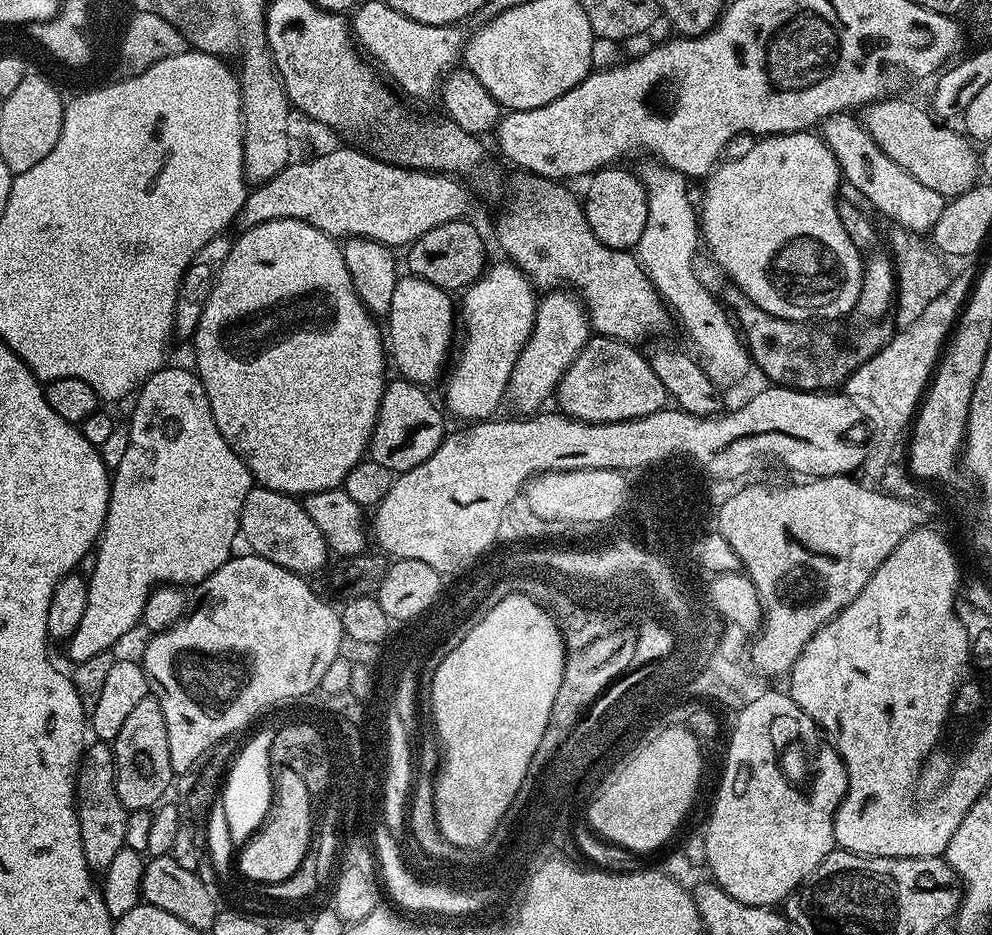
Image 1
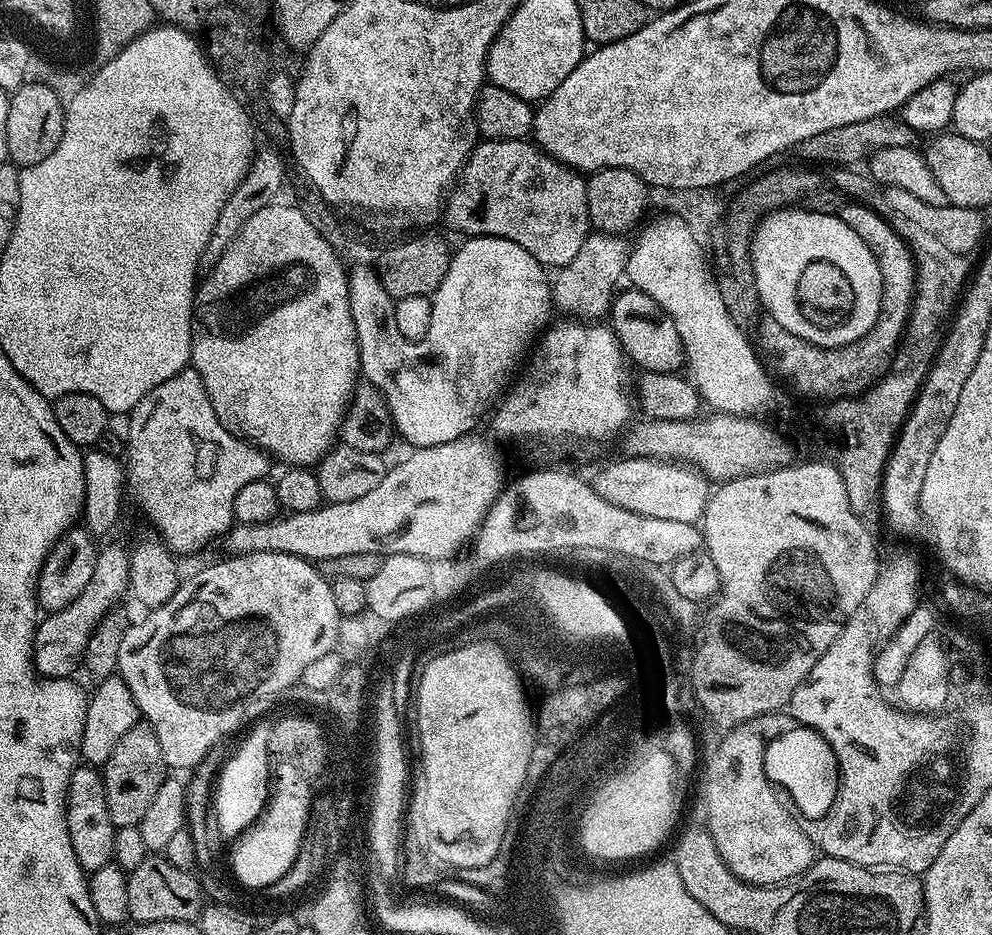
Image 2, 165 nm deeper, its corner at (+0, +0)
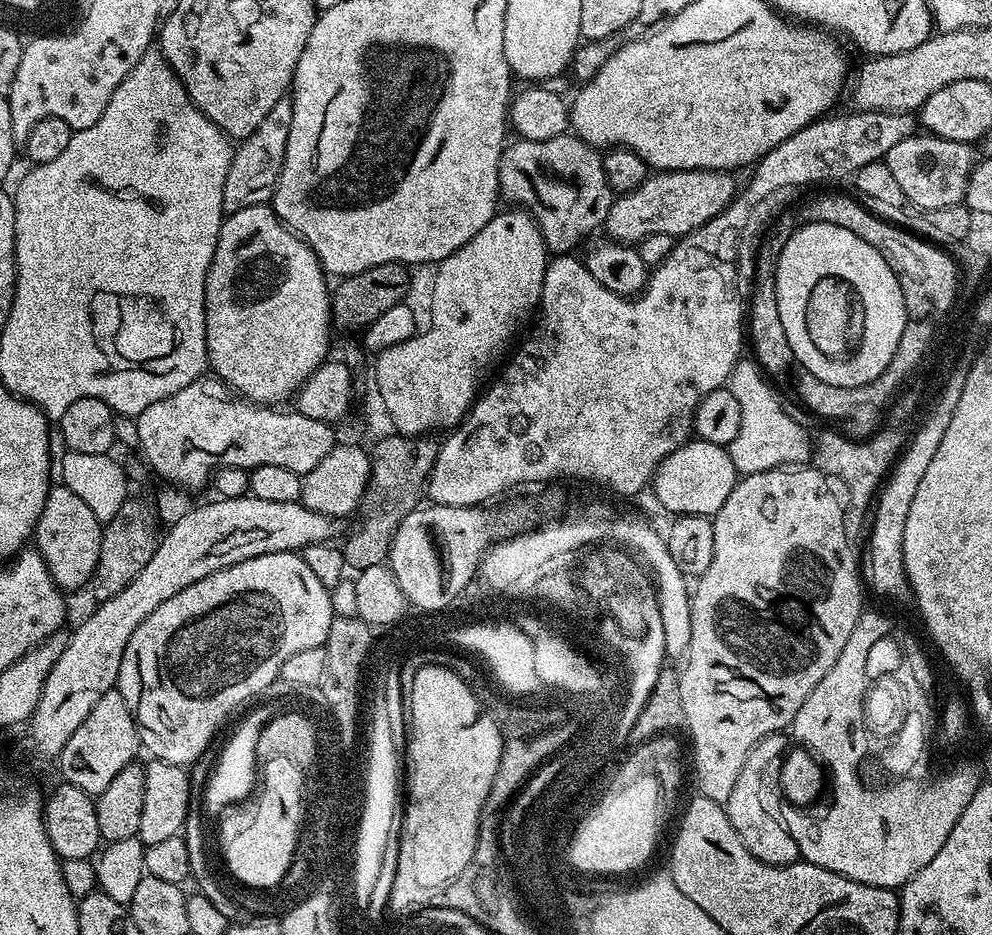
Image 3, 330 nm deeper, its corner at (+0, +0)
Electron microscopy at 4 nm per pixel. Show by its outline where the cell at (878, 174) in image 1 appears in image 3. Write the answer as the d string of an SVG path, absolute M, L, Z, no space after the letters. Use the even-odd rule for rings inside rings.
M917 134L897 142L888 151L886 163L908 201L920 210L938 210L963 201L974 167L972 151L974 148L970 144L954 142L935 134Z

